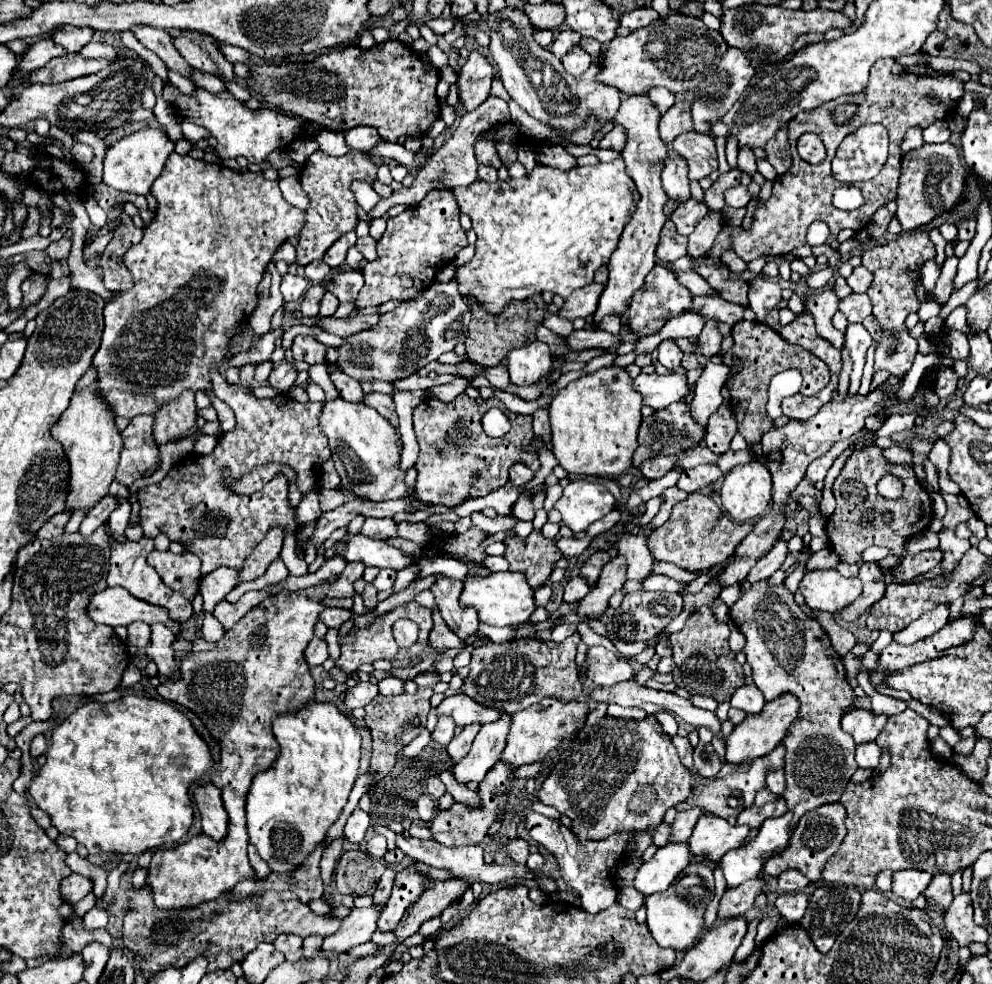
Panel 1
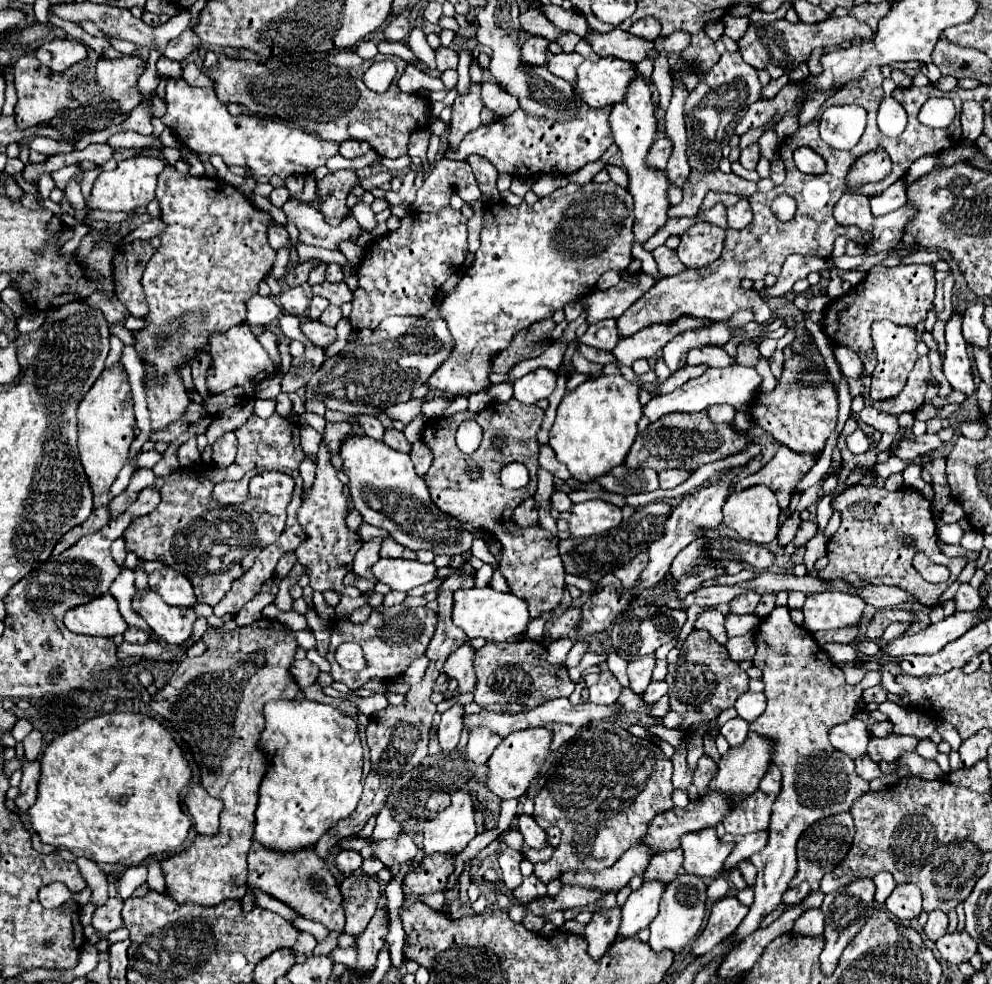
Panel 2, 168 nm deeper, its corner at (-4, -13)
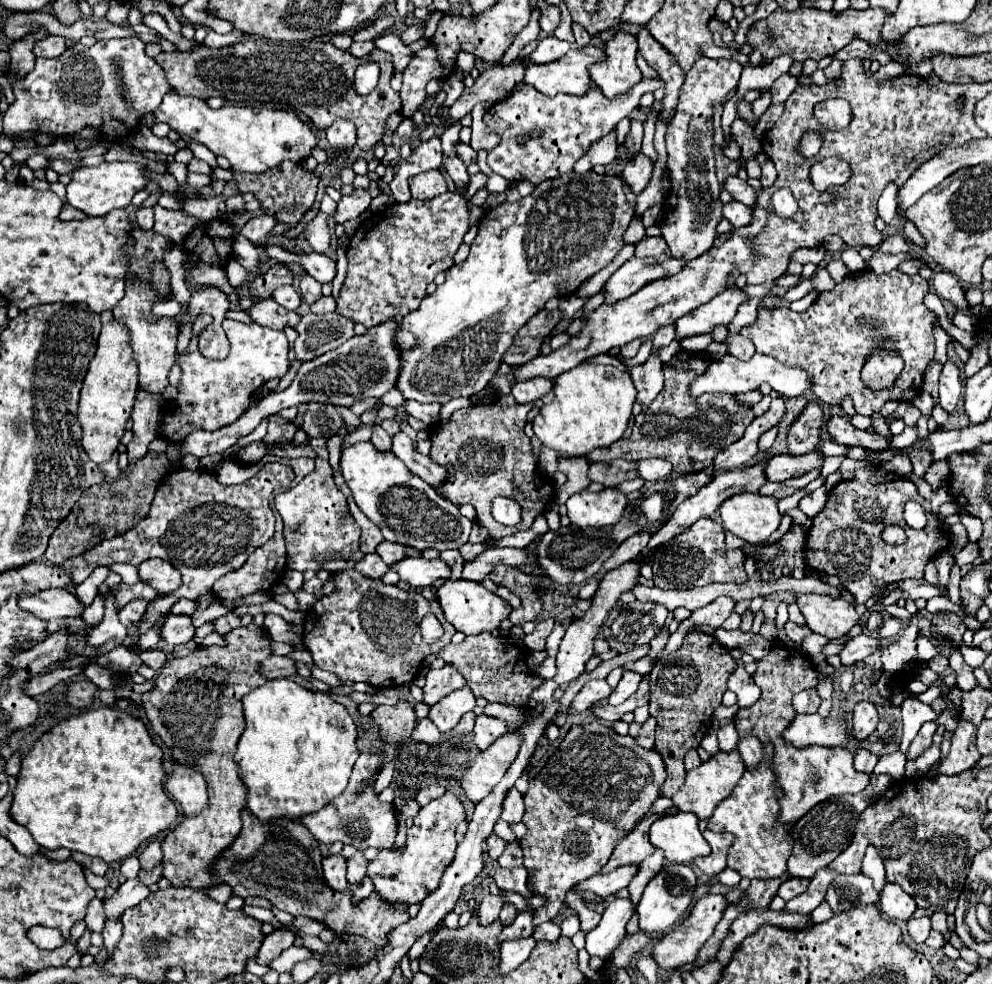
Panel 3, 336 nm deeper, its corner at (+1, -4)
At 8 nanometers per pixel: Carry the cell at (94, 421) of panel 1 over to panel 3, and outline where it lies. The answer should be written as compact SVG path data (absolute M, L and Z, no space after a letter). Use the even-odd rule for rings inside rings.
M119 322L103 324L97 352L89 364L89 372L83 380L81 400L79 400L79 422L83 428L83 450L89 460L97 464L109 460L119 446L119 440L125 432L125 422L131 416L135 394L139 390L137 380L137 360L131 348L131 336L127 326Z

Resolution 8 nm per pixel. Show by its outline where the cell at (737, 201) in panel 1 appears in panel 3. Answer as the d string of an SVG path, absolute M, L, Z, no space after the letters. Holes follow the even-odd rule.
M729 202L723 206L723 216L735 226L735 228L741 228L741 226L749 226L753 222L753 210L747 208L745 204L739 204L739 202Z

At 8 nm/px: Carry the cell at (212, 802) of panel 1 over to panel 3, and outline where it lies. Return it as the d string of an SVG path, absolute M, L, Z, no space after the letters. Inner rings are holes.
M175 764L165 788L181 804L185 814L195 814L207 808L207 782L197 770Z

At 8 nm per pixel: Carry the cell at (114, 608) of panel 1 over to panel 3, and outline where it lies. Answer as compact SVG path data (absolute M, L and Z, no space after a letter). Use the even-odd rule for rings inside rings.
M47 588L47 590L41 590L37 594L23 594L23 596L19 596L17 604L25 612L31 612L41 620L79 616L85 608L65 588Z

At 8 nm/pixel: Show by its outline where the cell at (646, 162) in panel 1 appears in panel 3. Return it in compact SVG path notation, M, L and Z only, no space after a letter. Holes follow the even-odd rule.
M617 30L611 40L603 42L603 52L605 60L591 64L589 74L607 98L627 92L635 82L643 78L635 64L637 40L633 34Z

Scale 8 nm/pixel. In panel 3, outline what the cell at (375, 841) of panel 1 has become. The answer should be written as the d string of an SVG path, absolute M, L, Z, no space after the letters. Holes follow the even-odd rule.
M355 852L355 856L347 858L347 880L351 884L363 880L365 870L367 870L367 860L363 858L363 852Z

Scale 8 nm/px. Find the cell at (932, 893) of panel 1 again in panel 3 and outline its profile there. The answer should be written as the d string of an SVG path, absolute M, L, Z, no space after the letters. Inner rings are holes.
M911 918L911 920L907 922L907 928L909 928L909 936L911 936L911 940L921 944L921 942L925 942L925 938L929 936L931 920L929 920L929 918L919 918L919 920Z

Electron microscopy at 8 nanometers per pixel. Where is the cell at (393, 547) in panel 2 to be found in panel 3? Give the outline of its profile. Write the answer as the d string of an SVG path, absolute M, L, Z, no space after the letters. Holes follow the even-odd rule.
M381 542L379 546L377 546L377 554L381 556L381 560L385 562L385 564L395 564L395 562L399 562L399 560L403 560L403 558L409 558L409 556L421 556L417 550L413 550L413 548L403 548L403 546L399 546L399 544L391 544L391 542Z

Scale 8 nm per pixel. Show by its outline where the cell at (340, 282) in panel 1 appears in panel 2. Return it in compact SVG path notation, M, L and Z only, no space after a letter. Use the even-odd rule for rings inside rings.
M324 281L320 285L314 285L312 293L326 297L332 305L338 305L338 307L344 305L344 303L350 303L352 297L354 297L354 293L350 291L350 287L344 281L340 281L340 283L328 283L328 281Z

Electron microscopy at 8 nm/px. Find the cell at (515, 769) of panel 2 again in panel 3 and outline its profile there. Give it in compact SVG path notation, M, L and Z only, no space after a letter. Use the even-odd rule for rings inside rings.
M513 732L495 740L495 744L491 744L485 752L479 752L475 764L467 770L467 778L459 780L465 798L473 804L483 800L491 792L491 788L505 776L517 752L519 734Z

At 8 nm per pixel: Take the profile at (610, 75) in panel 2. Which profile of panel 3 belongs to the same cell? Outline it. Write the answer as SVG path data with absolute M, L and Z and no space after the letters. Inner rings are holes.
M585 46L585 48L571 48L563 58L555 60L555 62L547 62L547 64L533 64L527 62L525 64L525 78L523 82L533 86L537 92L545 94L545 96L555 96L555 94L577 94L583 96L583 92L587 92L587 88L591 86L591 78L589 78L589 64L595 64L603 60L603 50L595 48L595 46Z

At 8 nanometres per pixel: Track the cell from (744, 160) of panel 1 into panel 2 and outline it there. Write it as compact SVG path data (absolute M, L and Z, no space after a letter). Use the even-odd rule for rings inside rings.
M752 143L752 145L748 145L742 153L740 153L740 163L742 163L742 167L746 167L746 169L756 169L756 163L758 163L758 159L760 159L760 151L758 151L758 143Z

